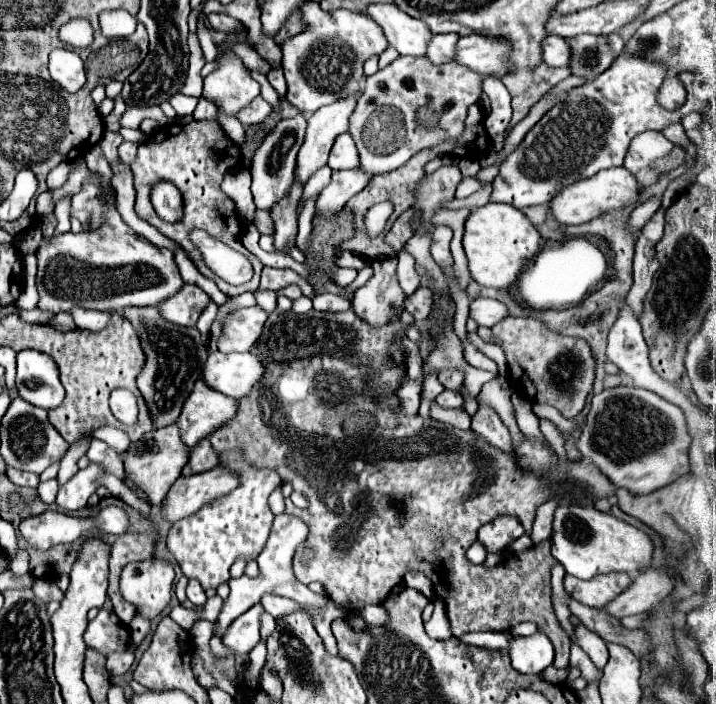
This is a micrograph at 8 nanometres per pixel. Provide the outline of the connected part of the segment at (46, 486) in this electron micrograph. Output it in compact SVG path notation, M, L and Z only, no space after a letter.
M56 479L38 485L38 495L40 495L40 499L42 499L44 503L48 503L48 505L54 503L54 499L56 499L56 491L58 491L58 483L56 483Z

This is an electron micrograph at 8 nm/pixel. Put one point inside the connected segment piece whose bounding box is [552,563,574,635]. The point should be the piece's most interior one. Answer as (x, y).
(559, 596)

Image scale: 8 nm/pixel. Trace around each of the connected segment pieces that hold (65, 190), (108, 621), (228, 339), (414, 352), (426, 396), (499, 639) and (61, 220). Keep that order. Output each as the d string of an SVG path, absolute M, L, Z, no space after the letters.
M84 167L84 169L76 169L76 171L72 171L72 173L70 173L70 179L68 179L68 183L66 183L64 187L50 191L52 197L54 197L54 201L62 199L64 195L76 195L76 193L80 191L82 181L86 179L86 175L88 175L88 169L86 169L86 167Z
M100 609L96 619L88 623L84 643L88 649L96 649L104 657L108 657L110 653L136 651L136 645L130 637L130 629L112 611L106 609Z
M260 307L238 309L226 319L222 337L218 341L218 349L222 353L250 351L252 345L260 339L266 319L268 319L268 313Z
M404 337L402 344L405 347L405 359L407 365L407 377L410 380L418 380L423 376L423 359L420 356L416 343L408 337Z
M428 373L424 379L424 393L422 393L422 403L420 403L420 415L430 417L430 399L434 399L440 391L444 391L444 385L438 381L436 373Z
M484 631L484 633L466 633L460 637L466 645L478 645L486 649L508 649L508 643L512 639L510 631Z
M69 196L63 198L55 205L54 212L58 212L58 233L70 231L70 206L71 197Z

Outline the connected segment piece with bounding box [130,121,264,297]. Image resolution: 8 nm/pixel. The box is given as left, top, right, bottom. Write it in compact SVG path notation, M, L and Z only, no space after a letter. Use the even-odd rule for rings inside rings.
M190 121L186 125L172 123L168 127L158 129L148 141L140 143L138 155L130 165L132 173L134 173L138 217L142 217L150 225L154 225L162 235L180 243L186 249L186 253L190 255L190 259L194 261L194 265L198 267L198 271L204 277L212 279L220 287L220 291L224 291L228 297L236 297L236 295L246 293L246 291L256 291L258 283L260 283L260 271L264 267L260 263L260 259L242 245L242 241L238 237L242 231L242 221L238 219L236 203L220 189L224 175L240 165L242 165L240 147L226 133L220 133L220 129L216 129L216 125L212 125L212 121ZM158 181L174 181L174 185L180 189L182 199L184 199L184 219L180 223L174 223L174 225L166 223L154 213L152 203L150 203L150 191L152 191L152 185ZM192 229L204 229L208 235L224 241L226 245L230 245L236 251L250 257L250 261L254 265L252 281L248 281L246 285L228 285L226 281L220 281L216 277L216 273L212 273L208 269L208 265L204 265L204 259L200 257L200 251L196 251L192 241L188 241L188 233Z

